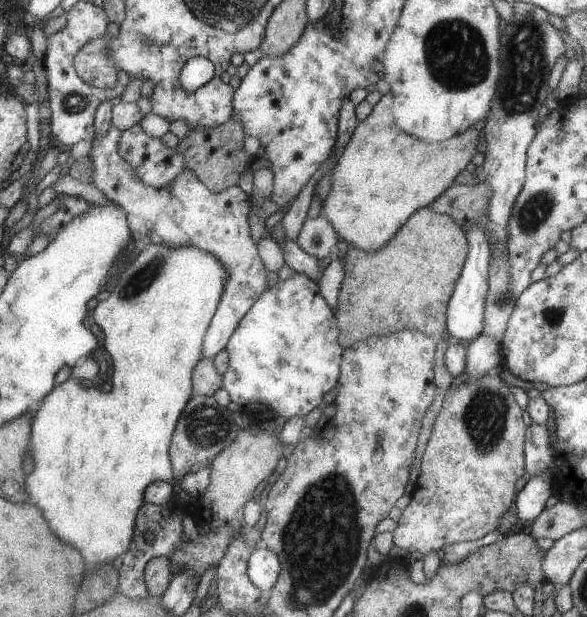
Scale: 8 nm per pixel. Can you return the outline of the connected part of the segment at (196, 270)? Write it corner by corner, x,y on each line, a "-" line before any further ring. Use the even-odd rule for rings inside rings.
152,244
143,248
130,266
120,272
108,298
92,309
92,320
104,336
103,354
113,367
110,392
106,394
92,386
86,388
78,379
68,378
34,408
28,498
44,510
44,518
52,522
56,538
80,550
84,575
126,552
136,513
144,503
144,489
151,482
173,482
168,456
172,430
191,400
191,372
203,356
203,340
228,277
227,267
214,254
194,246
172,248

